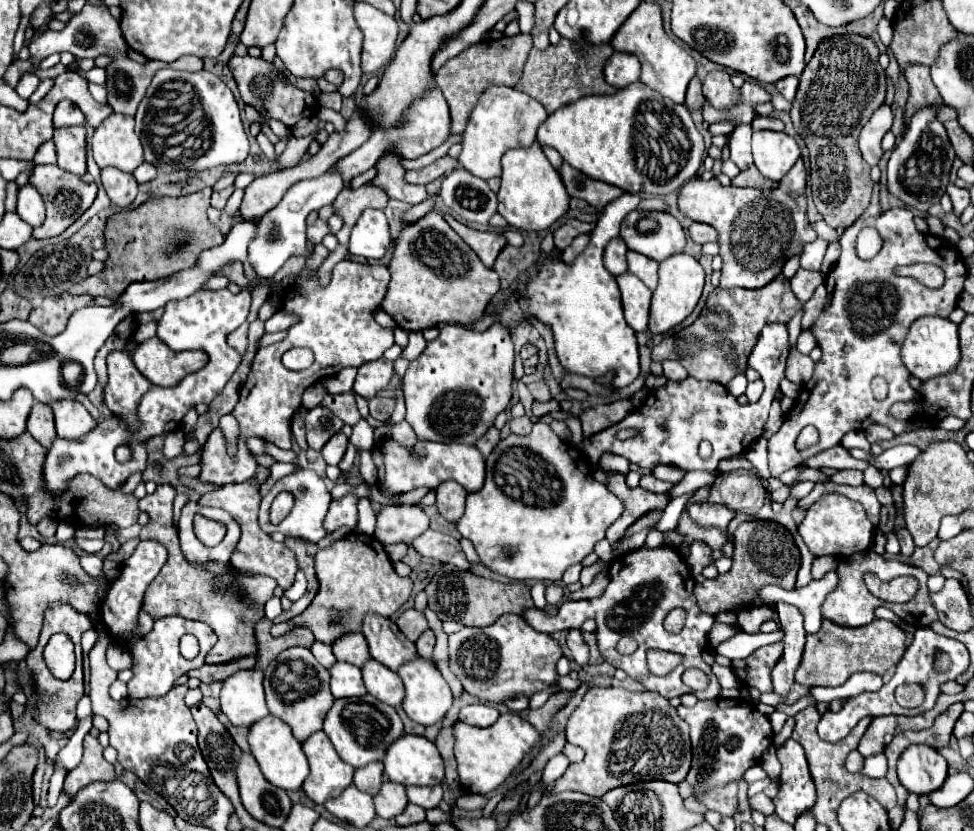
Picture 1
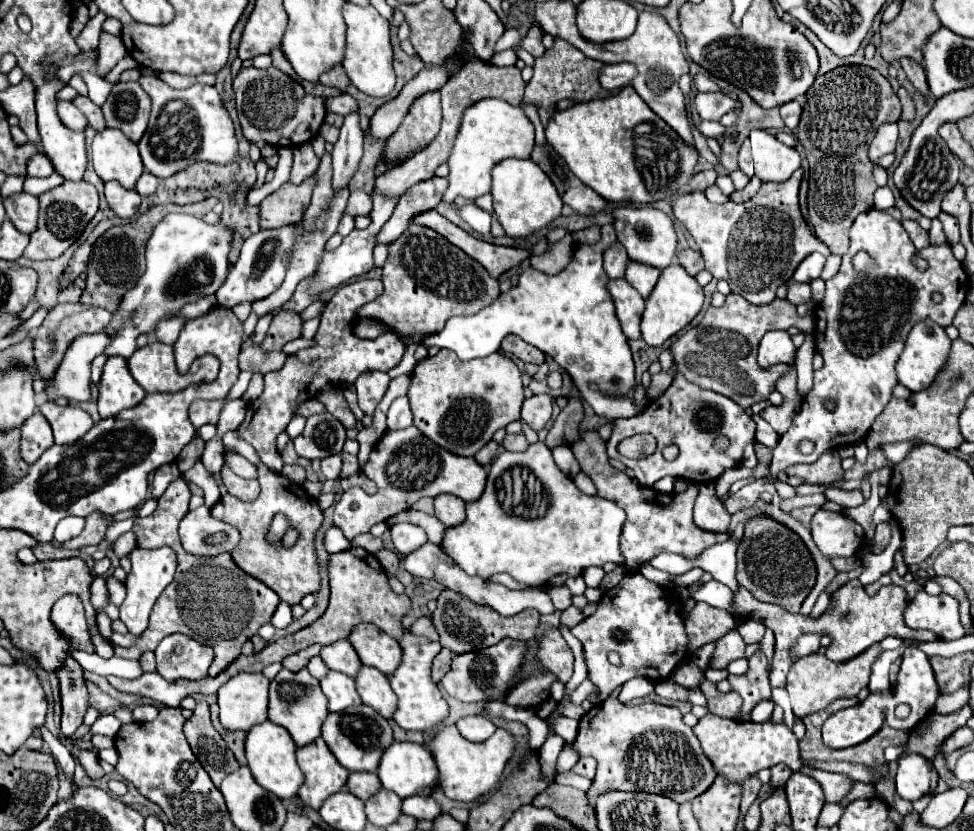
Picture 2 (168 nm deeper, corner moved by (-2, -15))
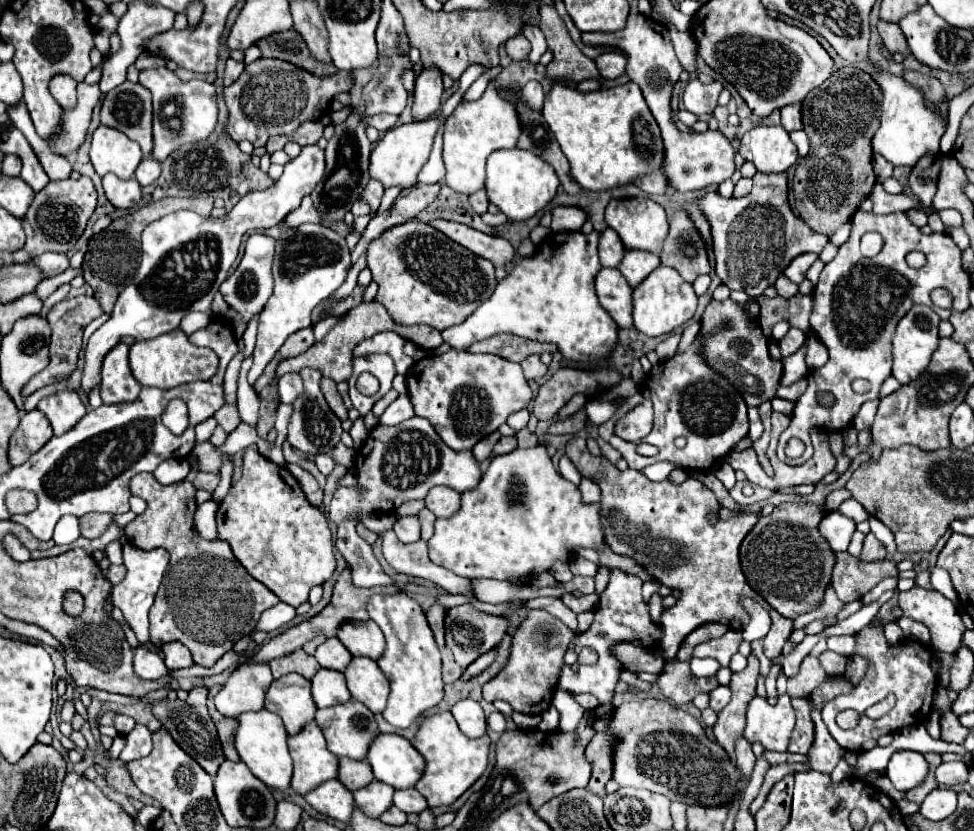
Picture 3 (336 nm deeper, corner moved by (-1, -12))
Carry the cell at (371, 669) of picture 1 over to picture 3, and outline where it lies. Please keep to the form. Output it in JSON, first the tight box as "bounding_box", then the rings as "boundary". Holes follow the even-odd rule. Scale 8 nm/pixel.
{"bounding_box":[344,657,388,713],"boundary":[[[352,657],[344,675],[352,699],[364,703],[372,713],[384,711],[388,701],[388,679],[384,679],[376,661],[368,657]]]}

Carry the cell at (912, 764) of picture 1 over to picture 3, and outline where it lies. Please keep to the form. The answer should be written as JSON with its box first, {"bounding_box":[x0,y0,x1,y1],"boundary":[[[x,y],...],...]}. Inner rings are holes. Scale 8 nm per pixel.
{"bounding_box":[886,751,928,791],"boundary":[[[896,751],[890,757],[886,775],[898,791],[910,791],[924,781],[928,773],[928,763],[922,753],[916,751]]]}

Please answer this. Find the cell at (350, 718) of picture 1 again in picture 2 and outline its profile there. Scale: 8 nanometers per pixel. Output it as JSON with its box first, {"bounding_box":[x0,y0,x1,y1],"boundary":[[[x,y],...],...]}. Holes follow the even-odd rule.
{"bounding_box":[323,704,393,772],"boundary":[[[363,704],[345,712],[329,714],[323,722],[323,740],[331,748],[337,762],[349,772],[375,772],[383,752],[393,744],[393,730],[383,716]]]}

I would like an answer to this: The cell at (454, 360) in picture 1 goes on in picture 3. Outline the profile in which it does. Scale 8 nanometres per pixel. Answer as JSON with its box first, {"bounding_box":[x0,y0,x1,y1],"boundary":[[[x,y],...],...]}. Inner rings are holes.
{"bounding_box":[406,349,532,451],"boundary":[[[450,349],[438,361],[430,363],[434,367],[424,367],[422,363],[422,369],[414,367],[406,375],[408,395],[416,415],[428,419],[442,441],[456,451],[472,449],[480,439],[504,425],[510,413],[528,407],[532,399],[532,389],[522,375],[522,367],[498,355],[474,355]]]}

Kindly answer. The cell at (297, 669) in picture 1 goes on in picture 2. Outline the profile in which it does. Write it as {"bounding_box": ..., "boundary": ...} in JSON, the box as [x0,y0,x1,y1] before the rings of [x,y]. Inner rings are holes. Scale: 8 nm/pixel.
{"bounding_box":[269,668,329,746],"boundary":[[[283,668],[269,686],[269,720],[287,728],[287,732],[291,734],[291,738],[295,740],[295,744],[307,746],[309,742],[317,740],[321,736],[321,726],[327,718],[329,710],[327,710],[327,700],[325,694],[321,692],[319,680],[315,680],[313,676],[309,676],[307,668],[301,668],[299,672],[291,672],[287,668]]]}

